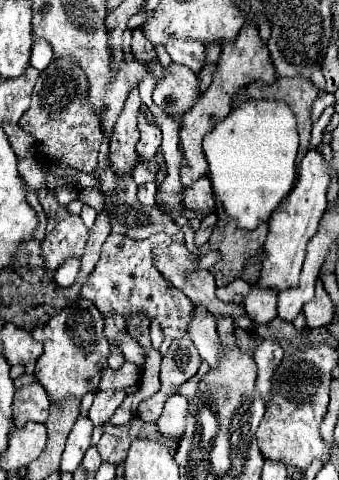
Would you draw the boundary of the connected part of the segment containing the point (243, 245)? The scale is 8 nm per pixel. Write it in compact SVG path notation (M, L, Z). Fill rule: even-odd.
M216 200L216 214L218 224L210 236L212 248L218 248L222 252L220 262L214 264L210 270L216 278L216 286L226 286L232 280L242 276L242 270L248 260L260 254L262 244L266 240L268 224L258 224L256 230L242 230L238 228L238 222L230 216L226 216L222 204Z

